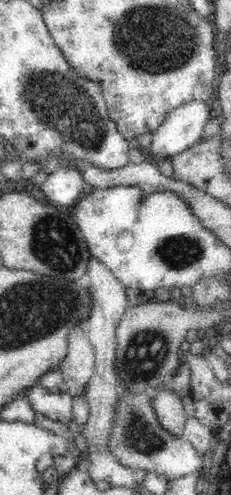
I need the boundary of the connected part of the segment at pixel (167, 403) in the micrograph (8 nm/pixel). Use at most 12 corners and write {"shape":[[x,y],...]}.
{"shape":[[158,386],[154,412],[160,426],[182,437],[185,399]]}

